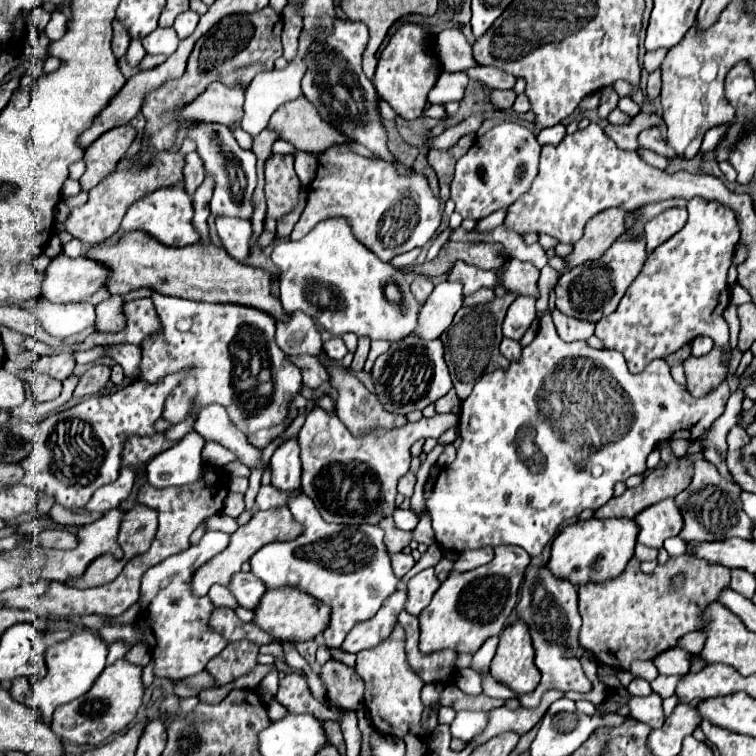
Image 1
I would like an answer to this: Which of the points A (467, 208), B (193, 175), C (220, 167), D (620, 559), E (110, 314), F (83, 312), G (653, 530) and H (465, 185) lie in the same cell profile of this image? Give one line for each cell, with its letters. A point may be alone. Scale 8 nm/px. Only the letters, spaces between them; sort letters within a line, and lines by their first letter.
A H
B
C
D
E
F
G

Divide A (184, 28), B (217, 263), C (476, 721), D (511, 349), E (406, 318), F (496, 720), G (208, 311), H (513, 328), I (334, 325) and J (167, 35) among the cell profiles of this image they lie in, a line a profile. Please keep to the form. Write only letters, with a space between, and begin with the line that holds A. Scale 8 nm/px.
A
B
C
D
E I
F
G
H
J

